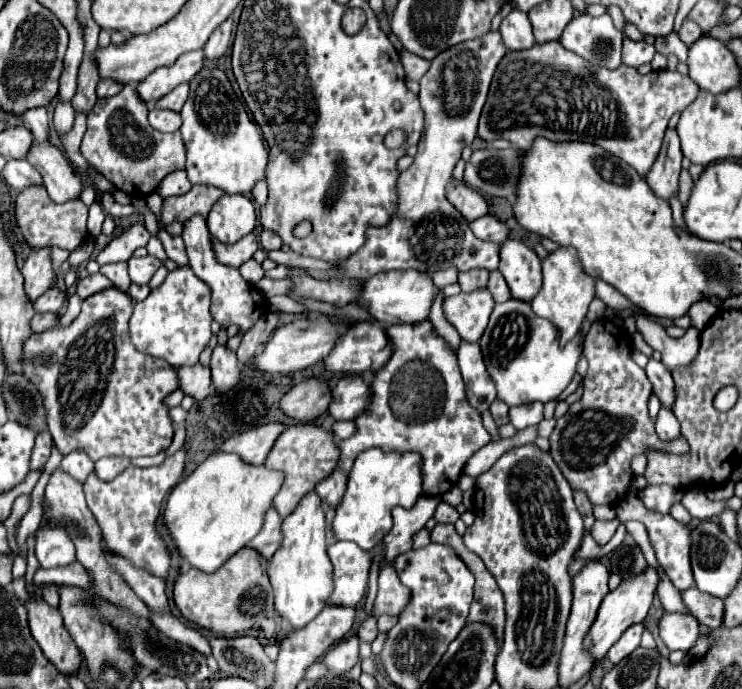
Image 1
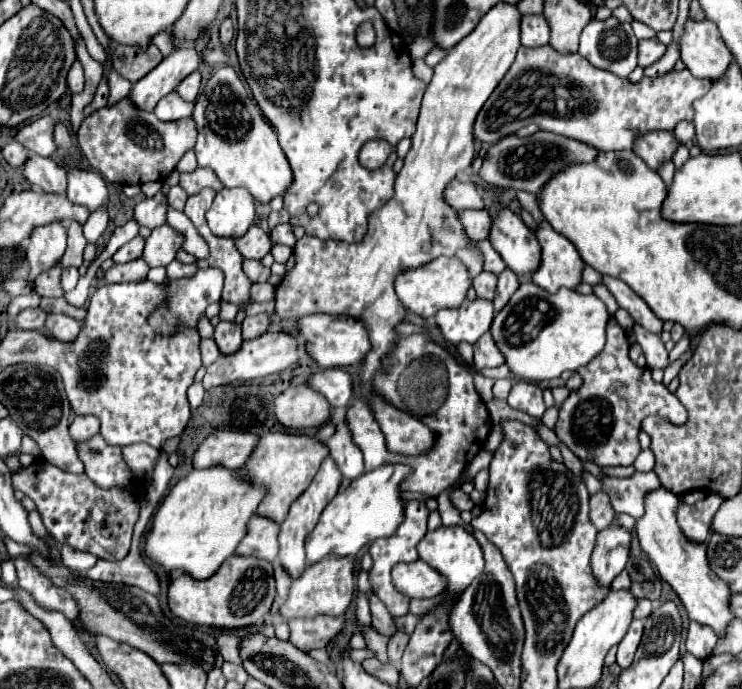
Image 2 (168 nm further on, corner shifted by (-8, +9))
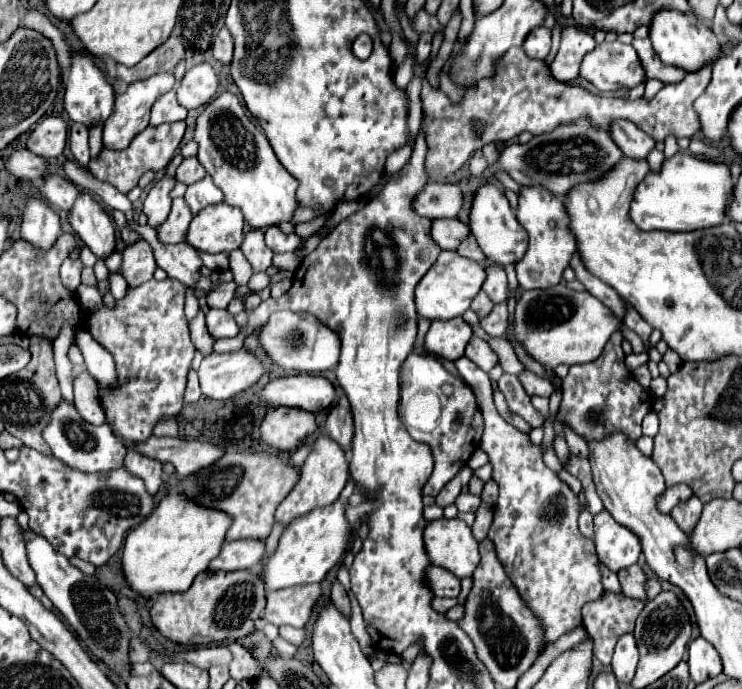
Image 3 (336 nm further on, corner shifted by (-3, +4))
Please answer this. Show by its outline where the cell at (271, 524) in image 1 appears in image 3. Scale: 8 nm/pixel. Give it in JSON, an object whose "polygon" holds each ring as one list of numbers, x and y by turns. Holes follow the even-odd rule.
{"polygon":[[235,540,223,542,223,548,215,560,211,560,209,570,245,570,253,568,263,560,265,544,259,540]]}

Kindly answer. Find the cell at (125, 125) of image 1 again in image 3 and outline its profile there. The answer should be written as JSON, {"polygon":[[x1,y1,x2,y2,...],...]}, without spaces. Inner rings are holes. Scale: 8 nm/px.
{"polygon":[[173,122,173,124,159,124,159,126,153,126,153,128,145,128,139,136,135,136,135,140,131,142,129,148,121,150,121,152,113,152,113,150,103,150,97,158,93,158,89,162,89,172,101,180,101,182,109,182,111,186,115,186,119,192,123,194,129,194,139,178,147,172,147,170,163,170,169,160,173,158,181,138,185,134,185,122]]}

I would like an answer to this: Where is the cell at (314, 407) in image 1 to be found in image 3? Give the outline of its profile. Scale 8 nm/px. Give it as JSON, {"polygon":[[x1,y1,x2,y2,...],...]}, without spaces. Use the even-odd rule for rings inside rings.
{"polygon":[[277,408,261,422,261,440,279,452,291,452,315,432,315,416,299,408]]}

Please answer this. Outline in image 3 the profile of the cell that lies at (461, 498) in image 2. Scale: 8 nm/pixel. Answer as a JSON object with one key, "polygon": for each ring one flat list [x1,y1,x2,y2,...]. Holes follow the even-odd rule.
{"polygon":[[469,492,467,494,459,494,455,504,457,504,457,508,461,512,475,512,479,508,479,504,481,504,481,496,473,496]]}

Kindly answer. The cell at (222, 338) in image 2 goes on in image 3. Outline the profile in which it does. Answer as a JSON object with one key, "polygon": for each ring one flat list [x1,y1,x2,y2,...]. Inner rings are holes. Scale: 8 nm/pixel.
{"polygon":[[211,308,207,312,207,328,213,338,233,338,239,332,239,326,235,324,233,316,227,310]]}

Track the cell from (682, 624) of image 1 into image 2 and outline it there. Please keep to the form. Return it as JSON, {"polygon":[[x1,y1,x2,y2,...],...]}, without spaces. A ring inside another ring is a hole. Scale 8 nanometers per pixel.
{"polygon":[[696,621,688,623,688,633,686,633,686,649,700,657,706,659,712,655,712,649,716,645,716,633,710,627,704,627]]}

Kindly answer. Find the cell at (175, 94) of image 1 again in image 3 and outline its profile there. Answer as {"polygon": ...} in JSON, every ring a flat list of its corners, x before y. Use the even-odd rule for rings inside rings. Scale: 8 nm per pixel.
{"polygon":[[197,64,191,70,187,70,185,78,181,80,181,86,177,88,177,100,183,108,193,110,207,104,217,94,217,74,209,64]]}

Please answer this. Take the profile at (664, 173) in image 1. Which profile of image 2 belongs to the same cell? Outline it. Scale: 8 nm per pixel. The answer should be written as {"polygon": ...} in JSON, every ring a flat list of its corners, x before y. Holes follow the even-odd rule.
{"polygon":[[652,131,636,139,634,153,640,155,646,165,658,171,666,161,672,161,680,141,674,137,674,131]]}

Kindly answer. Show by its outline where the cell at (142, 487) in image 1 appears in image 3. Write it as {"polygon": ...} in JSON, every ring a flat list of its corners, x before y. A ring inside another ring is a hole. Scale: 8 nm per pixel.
{"polygon":[[61,398,55,412,51,412,51,420,43,428,43,438,59,460,83,472,101,472,101,470,119,468,119,456,127,454,127,448,123,448,123,442,111,432,109,424,103,424,103,426,87,424,79,416,75,404,67,402,65,398]]}

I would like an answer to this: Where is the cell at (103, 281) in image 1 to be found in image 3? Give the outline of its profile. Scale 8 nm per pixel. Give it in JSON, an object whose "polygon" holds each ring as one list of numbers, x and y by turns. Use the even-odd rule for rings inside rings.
{"polygon":[[139,238,135,244,127,246,127,250,123,250,121,270,123,270,123,278,133,288,153,278,153,272,157,270,157,264,155,264,153,250,147,244,147,240]]}

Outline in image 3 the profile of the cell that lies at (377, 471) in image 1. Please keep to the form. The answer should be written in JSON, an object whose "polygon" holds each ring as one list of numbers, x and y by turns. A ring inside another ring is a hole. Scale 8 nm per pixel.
{"polygon":[[335,502,325,508,315,508,307,516,291,520,291,524,285,526,279,544,275,552,265,558,263,572,259,578,263,580,267,590,281,590,281,588,293,588,293,586,305,586,315,584,325,578,325,574,341,562,345,548,349,546,353,532,351,524,345,518,345,504]]}

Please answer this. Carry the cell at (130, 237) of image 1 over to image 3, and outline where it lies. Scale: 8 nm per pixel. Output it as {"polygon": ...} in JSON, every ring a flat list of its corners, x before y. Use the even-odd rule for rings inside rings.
{"polygon":[[163,176,149,190,145,204,143,204,143,212,147,214,151,226,157,228,167,220,169,210,171,210,171,190,175,184,177,184,175,176]]}

